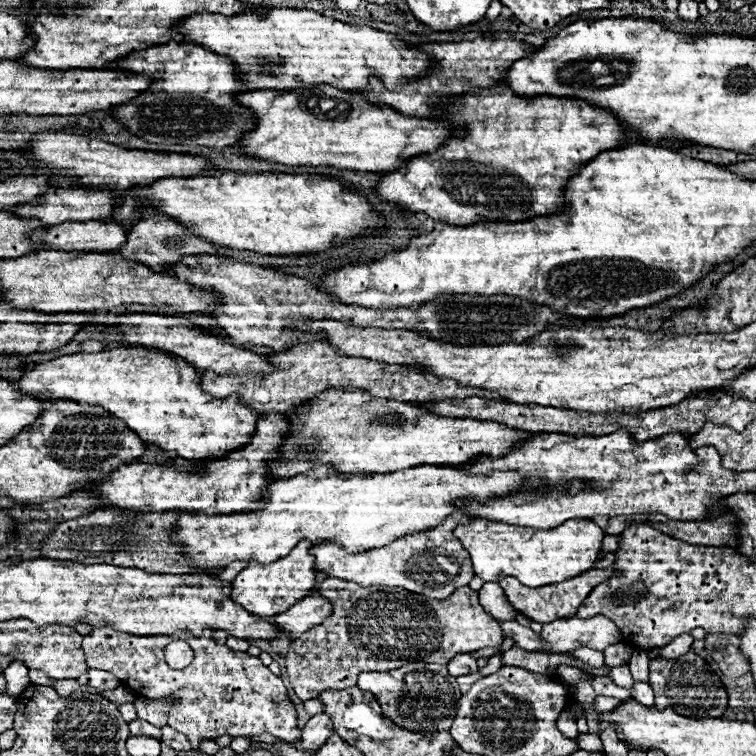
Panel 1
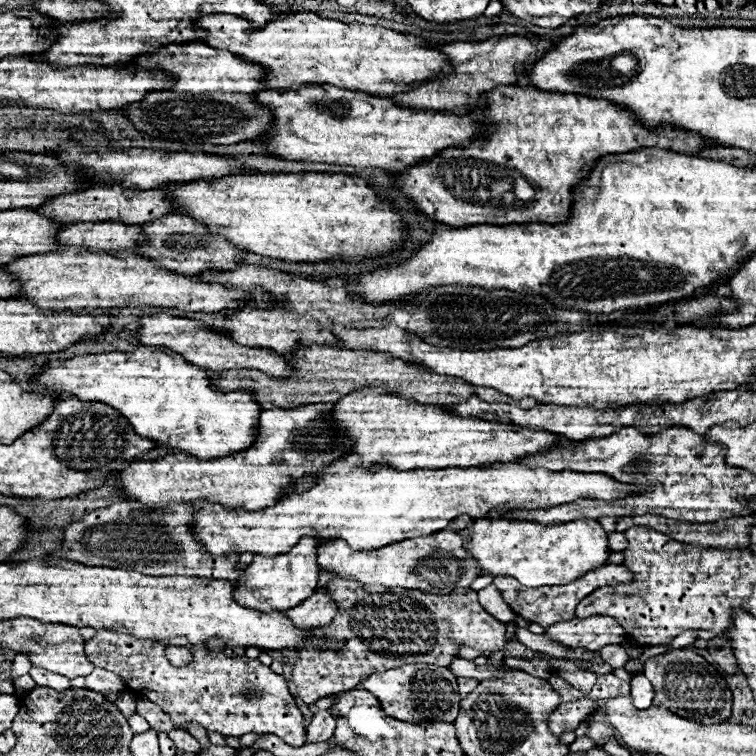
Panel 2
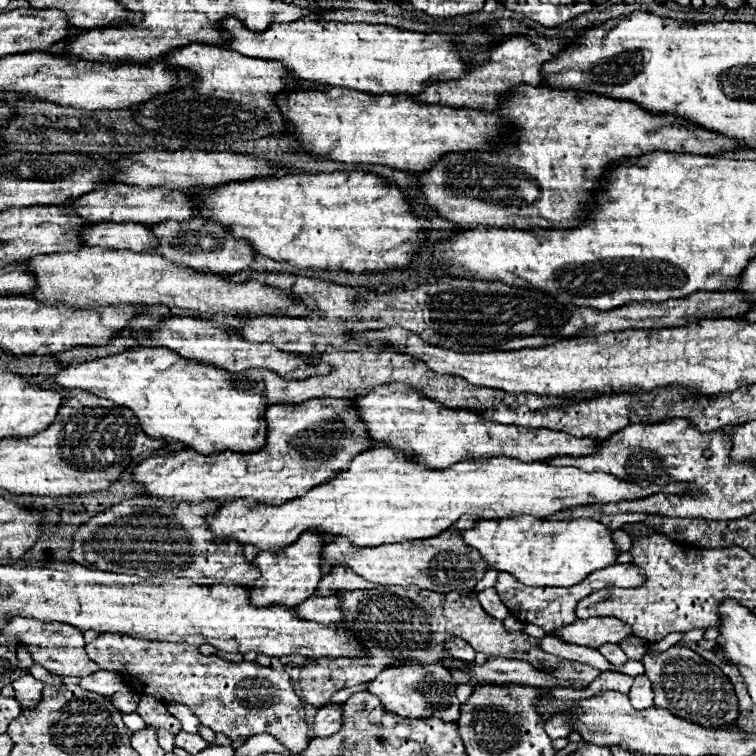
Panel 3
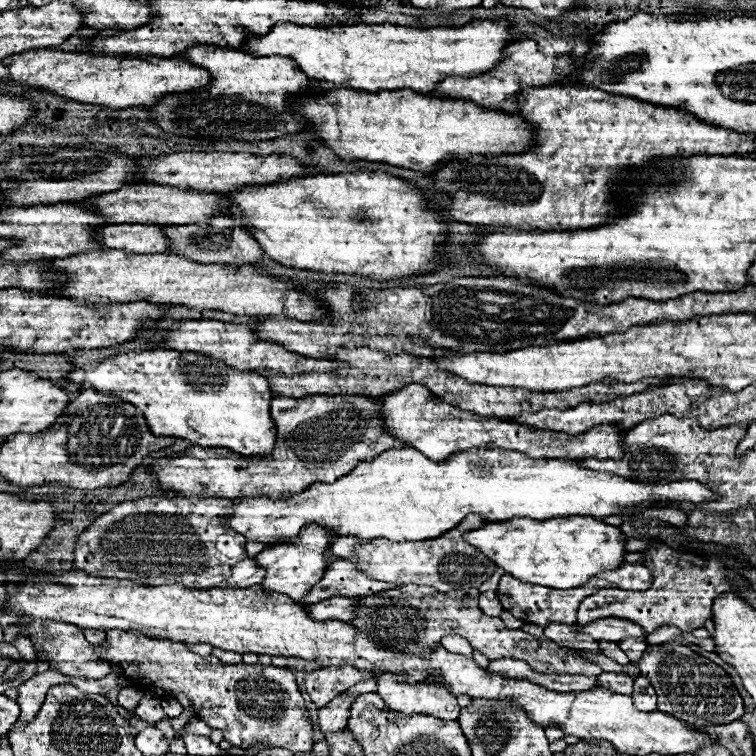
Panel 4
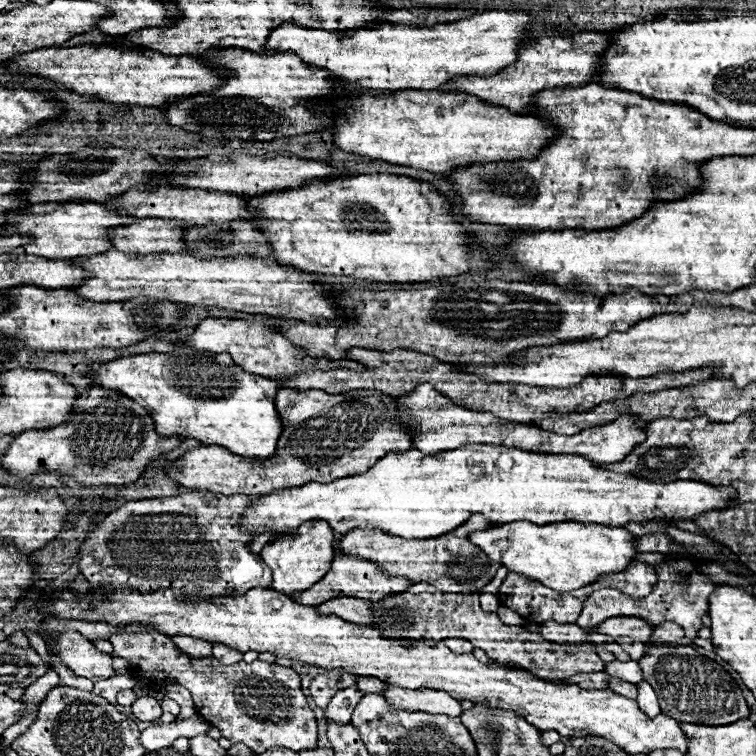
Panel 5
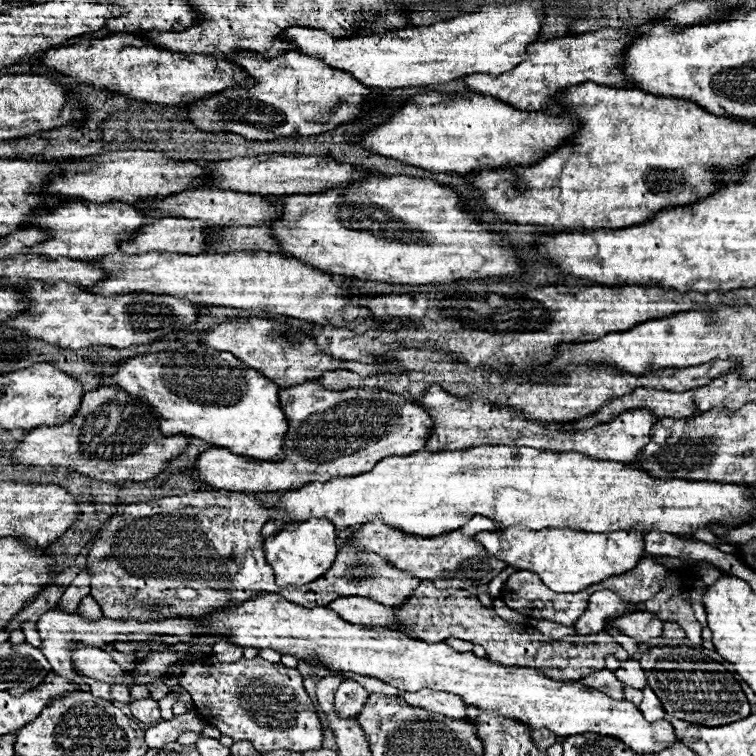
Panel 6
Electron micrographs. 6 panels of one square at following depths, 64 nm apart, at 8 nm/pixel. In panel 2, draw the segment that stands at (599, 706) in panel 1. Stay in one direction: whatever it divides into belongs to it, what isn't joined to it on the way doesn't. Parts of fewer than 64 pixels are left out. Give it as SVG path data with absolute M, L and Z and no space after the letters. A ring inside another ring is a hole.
M578 700L562 704L562 708L558 708L558 712L554 712L554 716L550 718L550 732L554 732L554 736L562 736L564 732L576 730L578 724L596 710L596 706L598 700Z

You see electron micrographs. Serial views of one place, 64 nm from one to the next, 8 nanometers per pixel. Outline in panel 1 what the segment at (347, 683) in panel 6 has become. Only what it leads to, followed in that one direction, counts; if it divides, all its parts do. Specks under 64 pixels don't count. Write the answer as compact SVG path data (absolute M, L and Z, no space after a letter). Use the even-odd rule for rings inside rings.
M316 714L302 728L302 740L298 744L292 744L292 746L302 748L302 750L314 750L314 748L322 746L330 738L330 732L334 732L330 716Z

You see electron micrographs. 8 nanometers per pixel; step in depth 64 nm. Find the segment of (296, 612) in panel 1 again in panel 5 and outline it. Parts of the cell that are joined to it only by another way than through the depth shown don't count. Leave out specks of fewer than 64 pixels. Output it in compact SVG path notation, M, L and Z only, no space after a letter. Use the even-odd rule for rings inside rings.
M350 596L334 598L334 600L320 604L318 610L322 614L336 614L342 620L354 622L354 624L372 624L374 622L374 612L370 608L370 602L362 600L362 598L350 598Z

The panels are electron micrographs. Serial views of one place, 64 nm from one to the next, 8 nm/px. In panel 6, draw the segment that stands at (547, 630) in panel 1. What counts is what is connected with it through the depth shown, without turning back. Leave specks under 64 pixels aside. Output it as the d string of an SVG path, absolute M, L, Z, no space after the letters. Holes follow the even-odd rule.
M634 612L630 616L624 616L624 618L618 618L616 622L616 628L634 638L636 642L646 642L650 638L658 638L662 636L662 630L664 630L664 620L654 620L652 612Z

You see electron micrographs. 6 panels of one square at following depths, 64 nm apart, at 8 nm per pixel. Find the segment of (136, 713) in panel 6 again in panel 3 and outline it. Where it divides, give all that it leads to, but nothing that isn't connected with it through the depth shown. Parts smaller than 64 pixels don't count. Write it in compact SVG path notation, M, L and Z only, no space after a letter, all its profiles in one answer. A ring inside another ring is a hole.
M142 696L136 712L142 716L142 720L144 720L148 726L166 728L166 730L170 730L172 734L178 734L178 732L182 730L180 720L174 718L172 714L168 714L166 706L164 706L164 704L158 704L158 700L154 700L152 696Z

